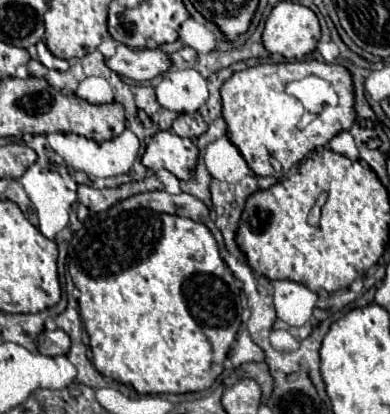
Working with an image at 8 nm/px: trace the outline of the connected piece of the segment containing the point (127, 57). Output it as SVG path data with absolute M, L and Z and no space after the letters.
M118 45L116 55L108 59L108 67L118 75L130 77L134 81L154 79L170 69L172 61L170 54L162 49L148 49L148 51L132 51L130 47Z

